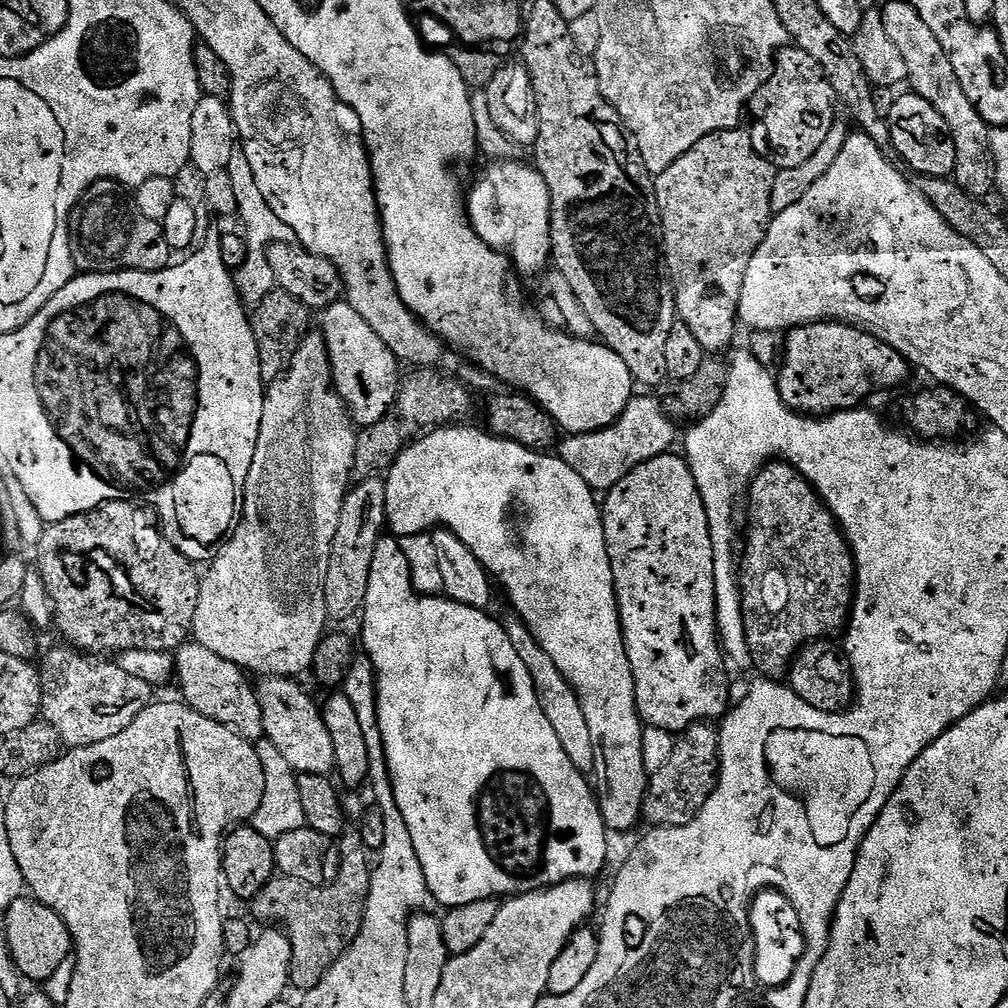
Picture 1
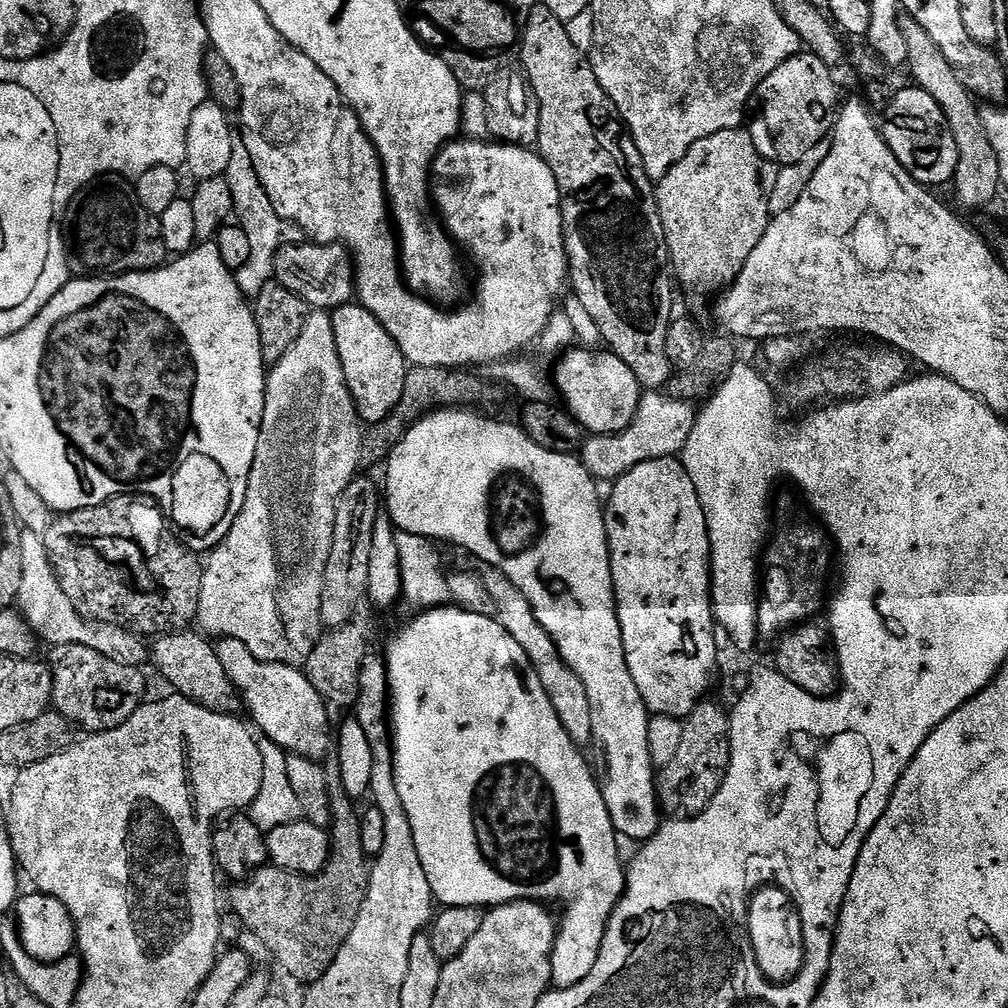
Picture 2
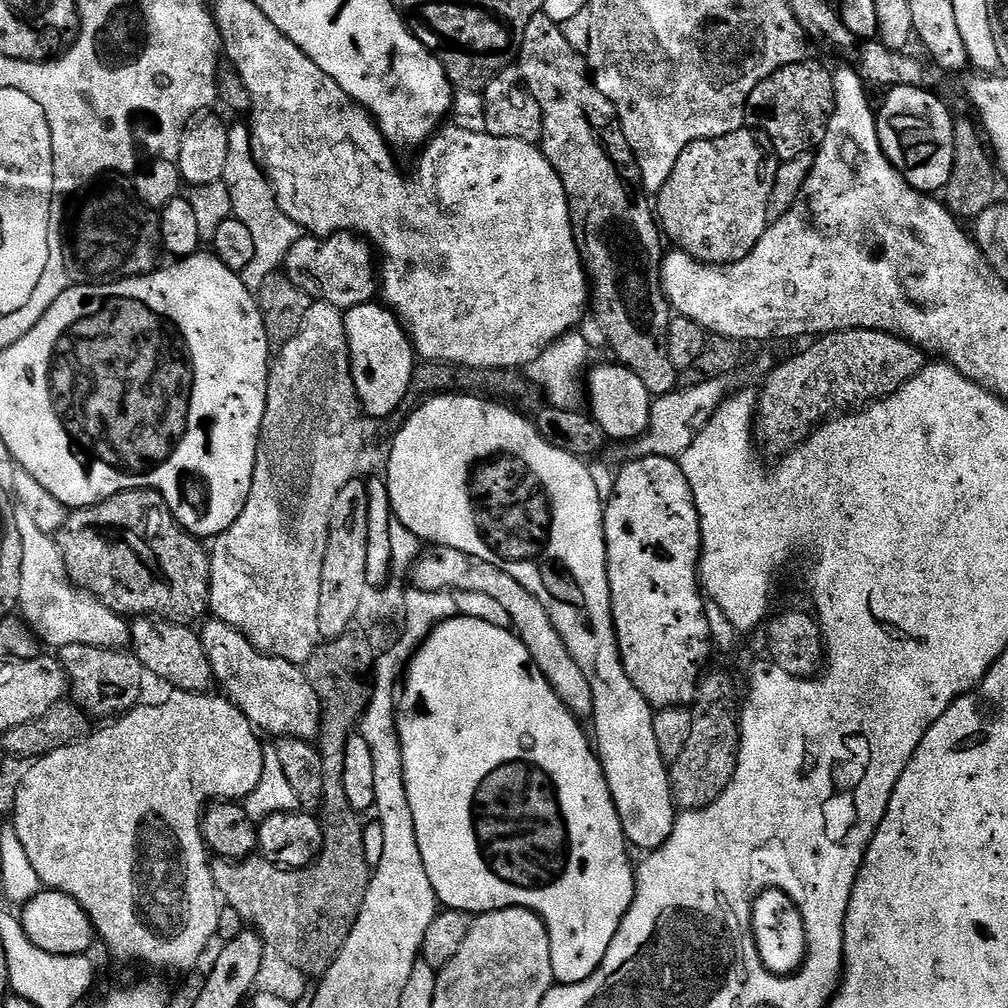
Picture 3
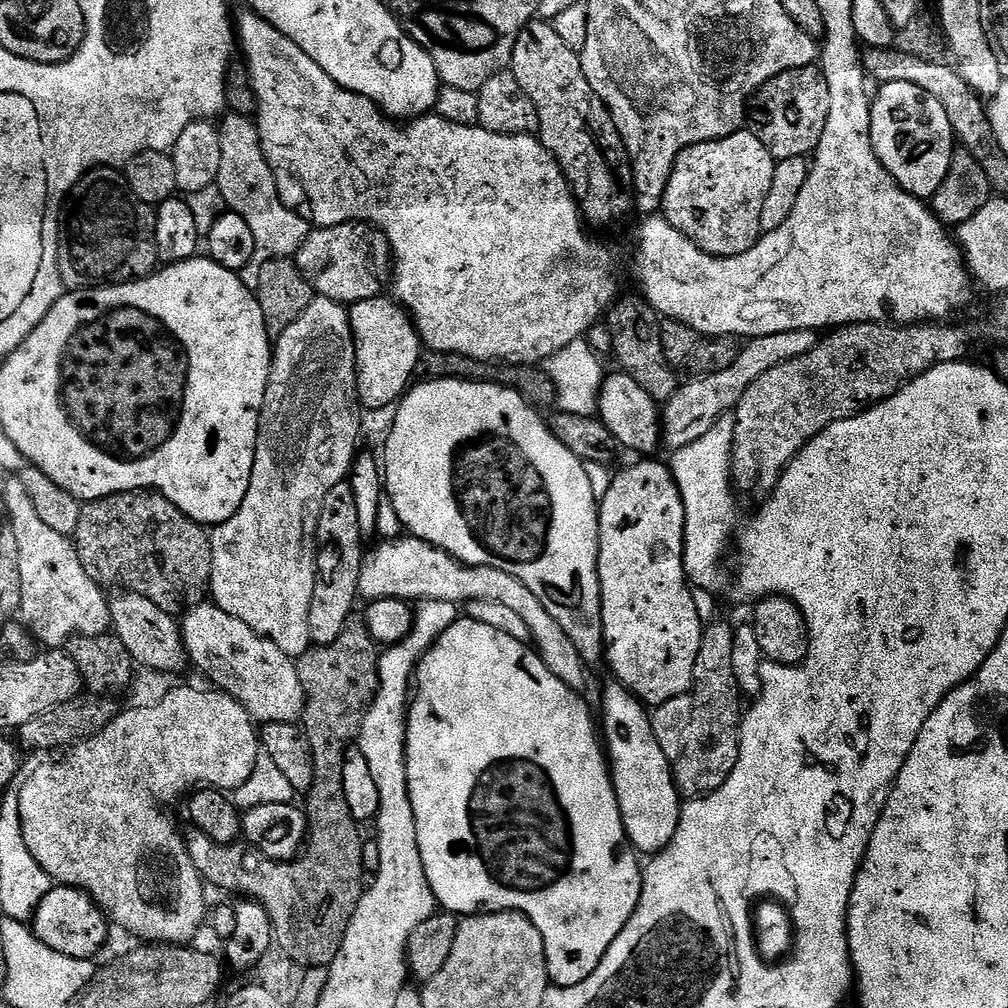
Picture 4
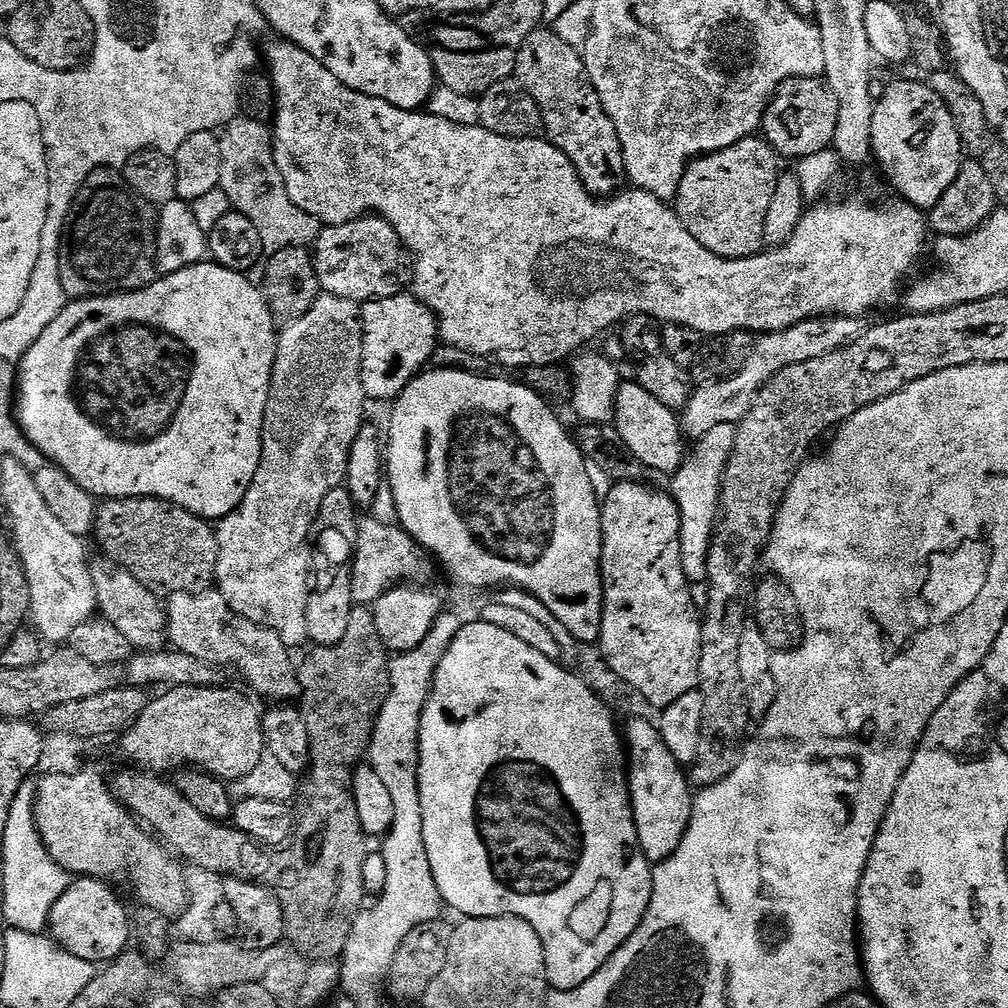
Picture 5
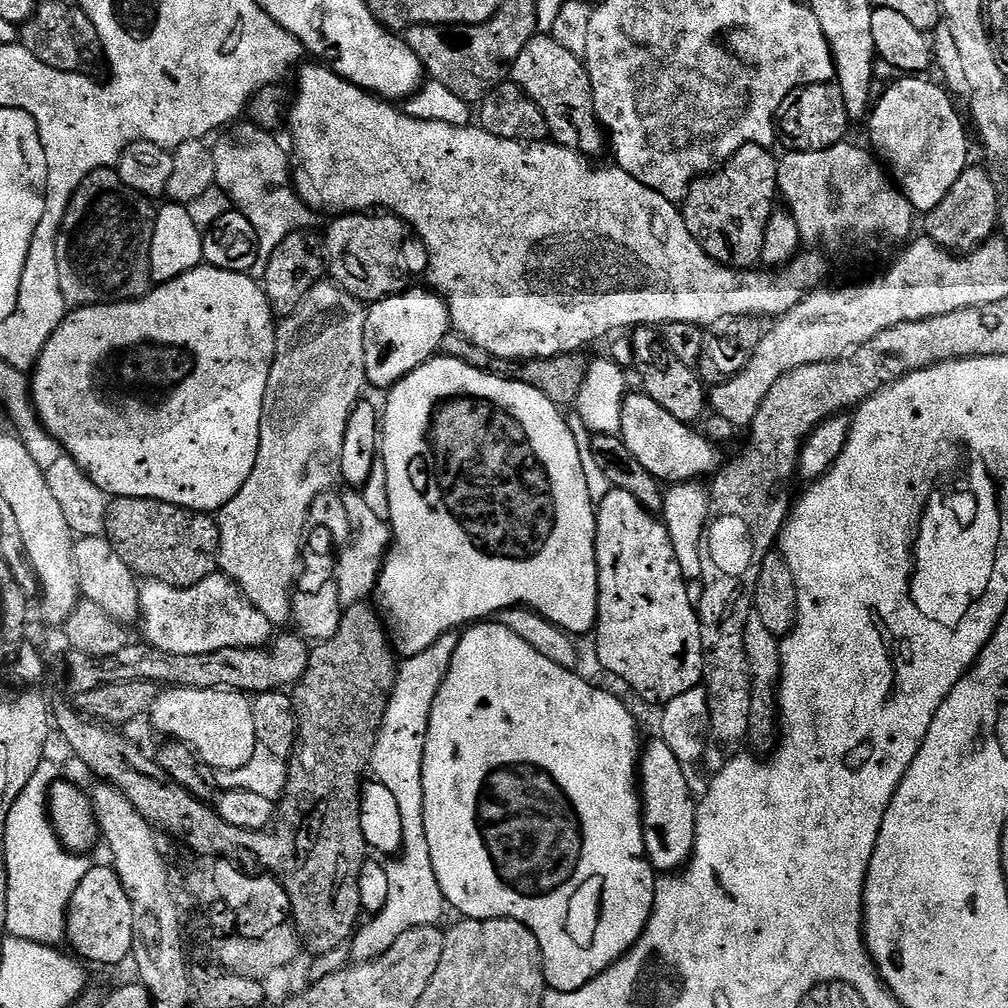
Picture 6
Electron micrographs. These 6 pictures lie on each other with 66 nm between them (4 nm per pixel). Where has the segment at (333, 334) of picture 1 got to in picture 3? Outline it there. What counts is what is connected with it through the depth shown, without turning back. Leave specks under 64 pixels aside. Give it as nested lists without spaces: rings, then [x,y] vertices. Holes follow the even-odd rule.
[[[380,302],[354,306],[344,312],[344,333],[348,339],[348,357],[361,409],[369,417],[388,416],[398,411],[400,403],[409,399],[412,371],[418,363],[400,320]]]

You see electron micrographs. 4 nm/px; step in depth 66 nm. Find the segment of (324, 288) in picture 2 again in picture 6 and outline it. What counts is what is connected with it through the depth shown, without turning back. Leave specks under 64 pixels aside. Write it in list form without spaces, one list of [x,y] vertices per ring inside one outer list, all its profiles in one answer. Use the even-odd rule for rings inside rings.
[[[383,210],[349,212],[335,217],[324,236],[322,264],[330,275],[331,283],[349,292],[355,300],[375,302],[395,296],[396,271],[400,268],[400,255],[404,252],[406,225],[399,216]]]

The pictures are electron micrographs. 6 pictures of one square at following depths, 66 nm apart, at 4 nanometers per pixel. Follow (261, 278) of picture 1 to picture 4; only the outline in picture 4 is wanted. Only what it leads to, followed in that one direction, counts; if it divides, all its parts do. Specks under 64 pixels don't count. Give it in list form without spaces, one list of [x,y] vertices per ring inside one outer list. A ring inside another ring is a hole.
[[[232,114],[225,115],[223,120],[218,126],[222,159],[216,187],[223,196],[225,207],[245,219],[246,226],[254,232],[254,257],[238,275],[248,289],[255,291],[262,266],[270,261],[293,257],[312,231],[312,224],[307,217],[291,211],[282,202],[278,194],[276,175],[265,157],[255,121],[249,116],[236,117]]]

